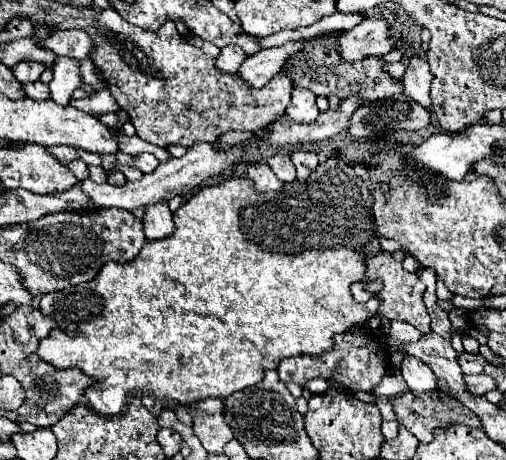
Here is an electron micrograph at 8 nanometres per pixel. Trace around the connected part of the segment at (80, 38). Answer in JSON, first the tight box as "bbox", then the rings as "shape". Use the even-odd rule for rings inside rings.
{"bbox":[43,29,93,61],"shape":[[[55,29],[47,39],[43,39],[43,45],[55,51],[57,55],[73,57],[79,61],[89,57],[89,51],[93,47],[89,35],[83,35],[83,31],[79,29],[69,29],[69,31]]]}

